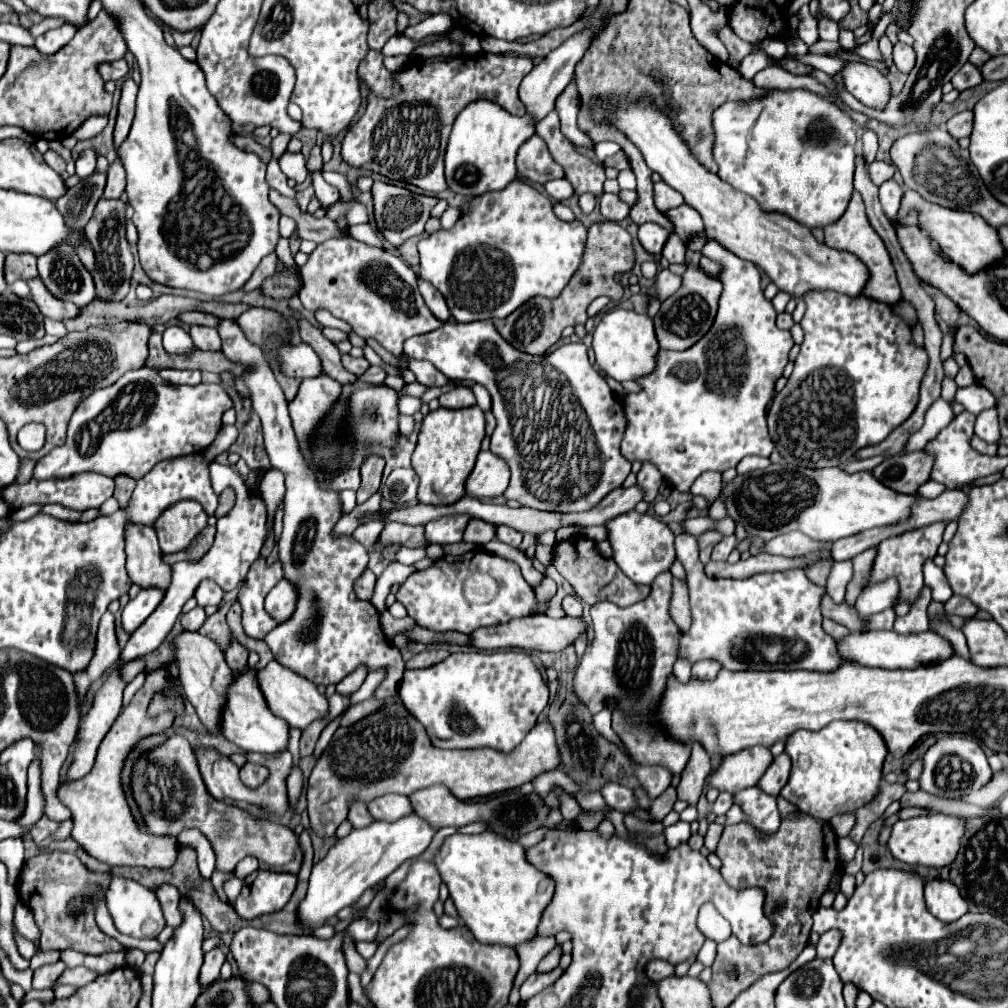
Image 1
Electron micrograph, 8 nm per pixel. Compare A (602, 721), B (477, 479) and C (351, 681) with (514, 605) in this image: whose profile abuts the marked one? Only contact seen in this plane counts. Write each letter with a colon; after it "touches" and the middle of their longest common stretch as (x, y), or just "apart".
A: apart
B: apart
C: apart

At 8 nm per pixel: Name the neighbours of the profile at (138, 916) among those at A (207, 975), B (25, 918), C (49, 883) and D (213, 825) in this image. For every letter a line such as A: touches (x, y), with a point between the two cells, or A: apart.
A: apart
B: apart
C: touches (108, 887)
D: apart

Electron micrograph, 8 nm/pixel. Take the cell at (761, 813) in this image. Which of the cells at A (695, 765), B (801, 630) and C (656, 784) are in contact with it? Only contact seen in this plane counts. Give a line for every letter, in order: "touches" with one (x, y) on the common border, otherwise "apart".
A: apart
B: apart
C: apart

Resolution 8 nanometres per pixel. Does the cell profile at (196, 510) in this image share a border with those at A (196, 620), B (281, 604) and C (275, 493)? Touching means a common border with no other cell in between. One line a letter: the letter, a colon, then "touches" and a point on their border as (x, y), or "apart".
A: apart
B: apart
C: apart

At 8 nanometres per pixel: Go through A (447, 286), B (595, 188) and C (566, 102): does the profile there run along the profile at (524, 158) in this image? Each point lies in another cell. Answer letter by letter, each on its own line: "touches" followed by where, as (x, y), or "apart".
A: touches (526, 181)
B: touches (551, 153)
C: apart

